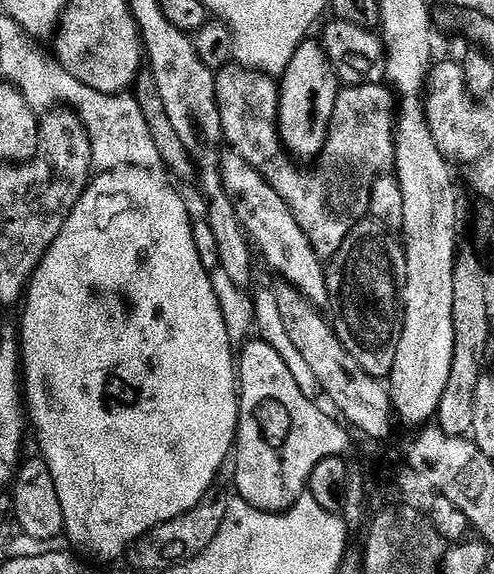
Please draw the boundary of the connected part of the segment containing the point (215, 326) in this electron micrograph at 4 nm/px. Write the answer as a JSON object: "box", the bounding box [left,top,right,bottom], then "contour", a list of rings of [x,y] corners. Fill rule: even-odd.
{"box":[18,167,239,556],"contour":[[[137,167],[126,168],[122,172],[123,180],[119,183],[119,192],[116,193],[111,188],[112,176],[107,173],[100,174],[98,177],[92,178],[87,184],[86,191],[71,208],[71,214],[64,221],[64,227],[60,231],[60,235],[53,241],[47,254],[40,261],[33,275],[30,277],[29,286],[25,291],[25,302],[23,307],[23,327],[18,328],[21,340],[21,383],[25,388],[25,407],[29,412],[29,423],[35,426],[35,439],[39,442],[38,454],[42,460],[47,463],[47,469],[51,474],[53,485],[56,487],[56,497],[60,499],[61,513],[63,514],[63,526],[65,535],[73,535],[81,547],[90,548],[91,551],[98,552],[100,555],[112,556],[119,552],[123,544],[133,541],[145,533],[149,533],[157,525],[168,523],[170,519],[176,519],[179,515],[183,515],[187,511],[191,511],[194,507],[199,506],[208,498],[207,490],[211,487],[211,482],[219,475],[219,470],[223,467],[223,462],[228,462],[229,456],[232,454],[235,445],[235,432],[239,429],[239,396],[237,394],[237,355],[233,350],[229,335],[226,333],[226,323],[223,320],[223,313],[219,308],[218,297],[215,295],[215,287],[209,285],[207,287],[207,275],[203,272],[203,263],[199,260],[199,251],[195,248],[195,237],[191,233],[191,215],[187,212],[187,207],[183,204],[183,199],[171,187],[166,187],[158,178],[158,174],[152,173],[146,169],[140,170]],[[99,363],[111,363],[111,367],[115,367],[115,379],[111,377],[109,381],[109,389],[107,387],[97,387],[95,381],[87,381],[85,375],[79,375],[81,367],[95,367]]]}

